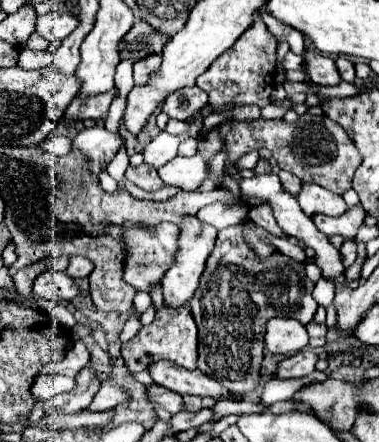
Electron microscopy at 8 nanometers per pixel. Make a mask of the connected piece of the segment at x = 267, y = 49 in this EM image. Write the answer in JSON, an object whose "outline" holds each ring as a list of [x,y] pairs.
{"outline":[[[256,17],[252,27],[242,33],[242,39],[238,39],[238,43],[234,43],[226,55],[220,55],[210,69],[198,77],[196,85],[208,93],[208,105],[214,109],[214,113],[222,111],[226,105],[258,105],[262,109],[270,105],[270,95],[274,89],[274,61],[276,39],[270,35],[262,19]]]}

